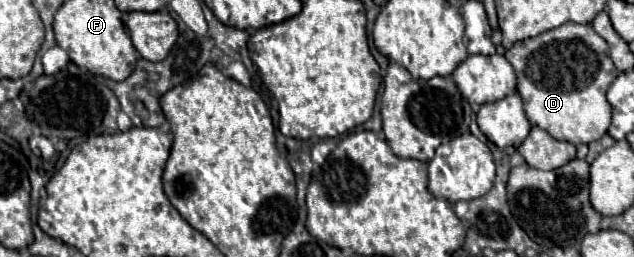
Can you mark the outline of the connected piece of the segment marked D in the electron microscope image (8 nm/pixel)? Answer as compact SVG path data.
M566 22L536 38L528 38L514 44L510 50L506 50L504 56L514 66L514 72L518 72L518 94L530 96L524 102L524 112L532 126L546 130L556 140L568 140L572 144L588 144L606 134L612 110L606 100L606 90L616 78L616 68L610 60L608 44L592 30L592 26Z

